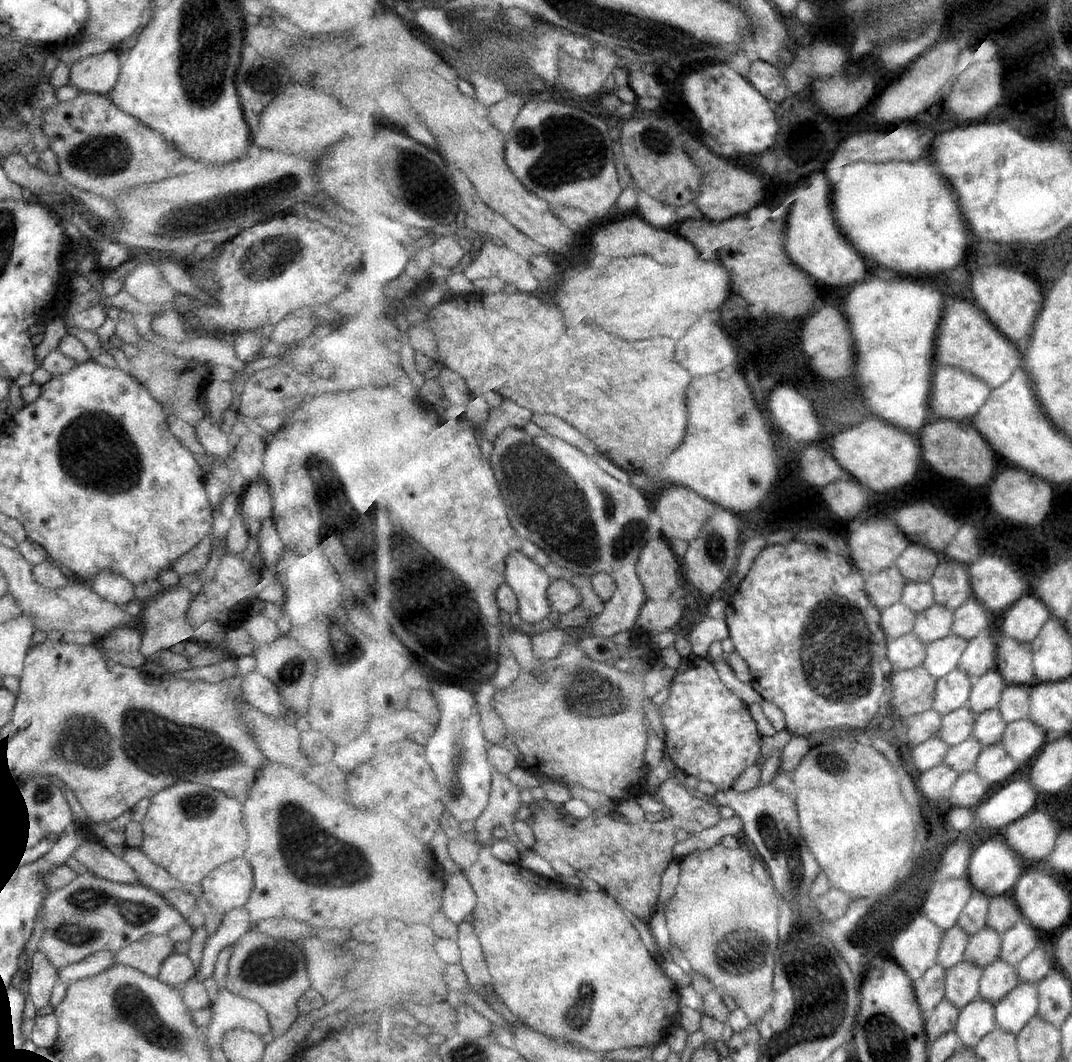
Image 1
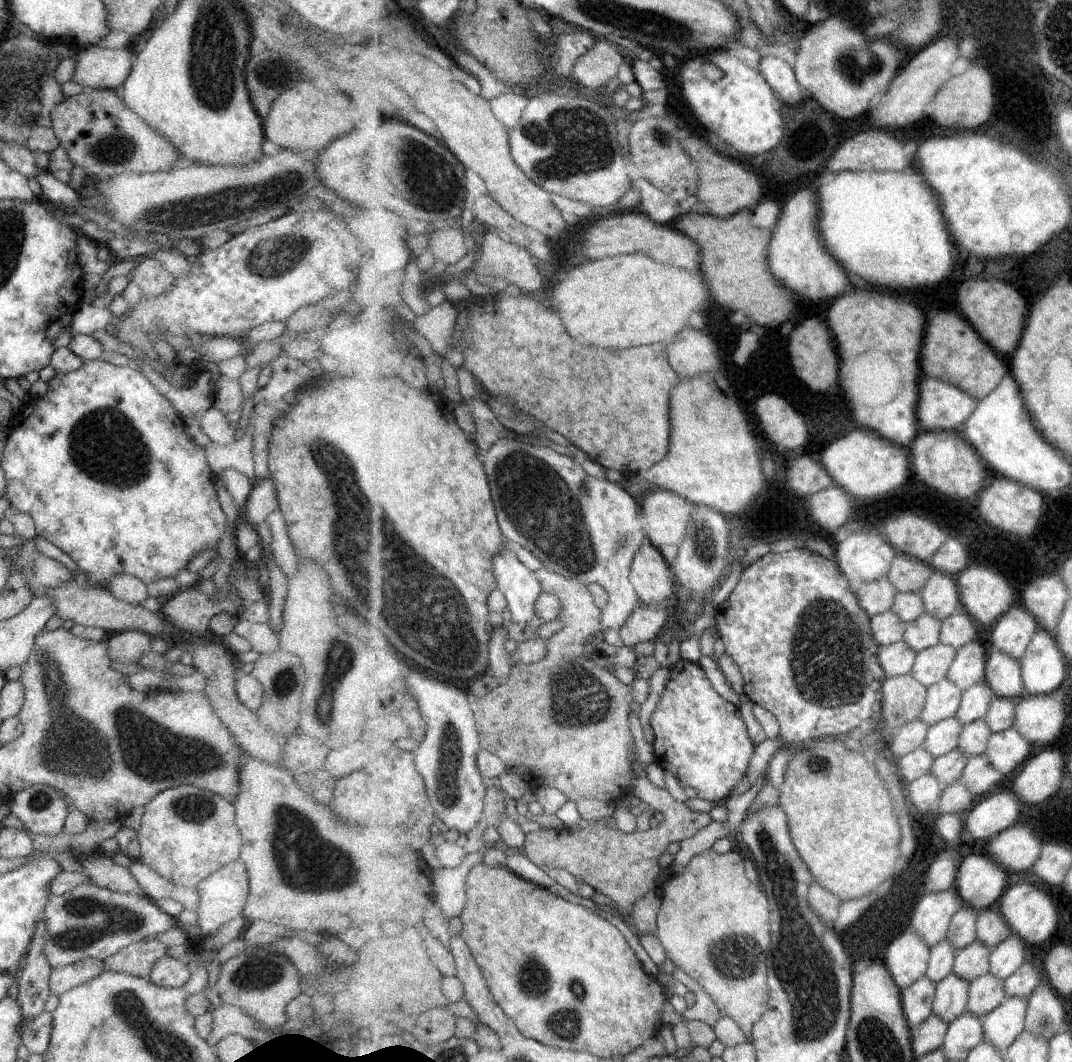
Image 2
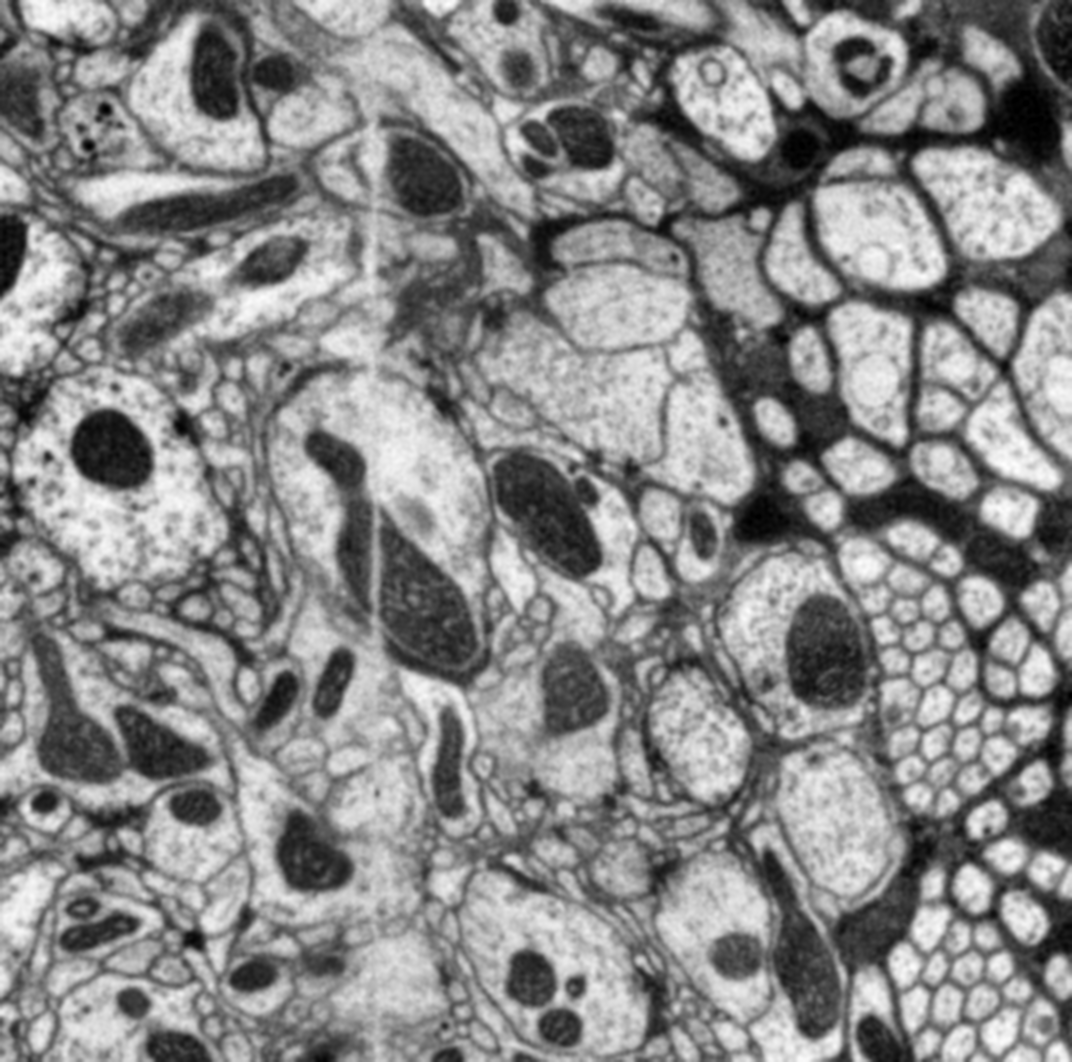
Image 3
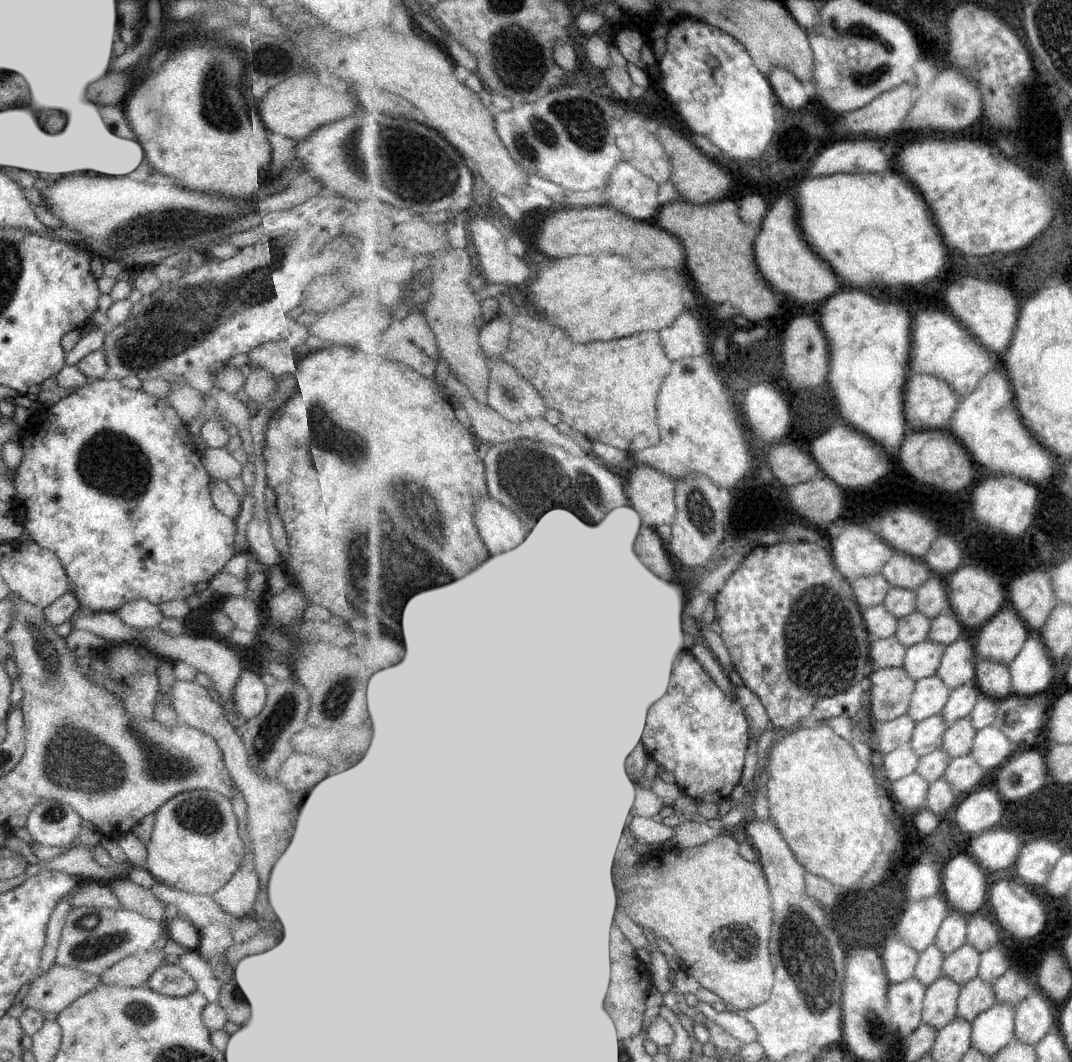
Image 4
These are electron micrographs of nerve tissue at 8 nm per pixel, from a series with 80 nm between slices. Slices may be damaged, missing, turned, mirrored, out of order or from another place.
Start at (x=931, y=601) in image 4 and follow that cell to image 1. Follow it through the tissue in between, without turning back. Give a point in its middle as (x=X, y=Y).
(x=953, y=588)

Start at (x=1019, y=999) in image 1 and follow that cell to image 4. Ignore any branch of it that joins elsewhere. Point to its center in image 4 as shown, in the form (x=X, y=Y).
(x=995, y=1030)

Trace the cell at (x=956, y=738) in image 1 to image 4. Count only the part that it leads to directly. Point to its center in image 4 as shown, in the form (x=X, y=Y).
(x=929, y=735)

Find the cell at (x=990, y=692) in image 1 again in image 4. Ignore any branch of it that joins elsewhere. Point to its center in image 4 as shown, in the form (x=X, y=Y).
(x=963, y=701)

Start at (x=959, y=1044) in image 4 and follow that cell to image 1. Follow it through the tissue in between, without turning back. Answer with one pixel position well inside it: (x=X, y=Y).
(x=980, y=1017)

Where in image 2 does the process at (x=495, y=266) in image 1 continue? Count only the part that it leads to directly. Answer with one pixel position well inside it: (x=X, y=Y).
(x=507, y=260)

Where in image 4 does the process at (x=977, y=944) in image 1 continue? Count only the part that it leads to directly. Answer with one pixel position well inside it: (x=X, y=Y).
(x=964, y=965)

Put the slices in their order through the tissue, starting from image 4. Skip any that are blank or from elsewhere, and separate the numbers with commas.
4, 3, 2, 1

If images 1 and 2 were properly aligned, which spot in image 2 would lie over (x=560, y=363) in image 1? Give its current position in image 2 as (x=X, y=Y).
(x=552, y=369)

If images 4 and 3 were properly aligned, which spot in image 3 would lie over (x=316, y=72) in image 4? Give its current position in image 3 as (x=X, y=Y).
(x=318, y=84)

